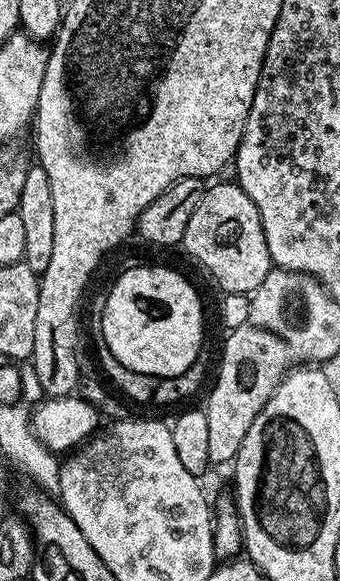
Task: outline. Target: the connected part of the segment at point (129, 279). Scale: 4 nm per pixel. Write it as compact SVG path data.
M132 267L122 272L109 289L100 331L104 334L103 346L126 369L154 375L160 381L172 381L201 358L204 307L191 281L183 279L178 272L168 267Z

